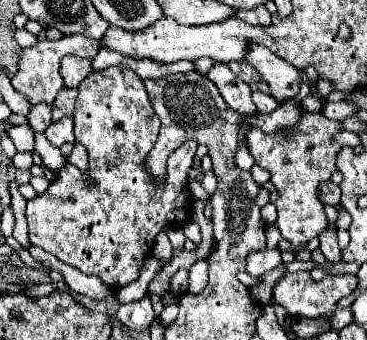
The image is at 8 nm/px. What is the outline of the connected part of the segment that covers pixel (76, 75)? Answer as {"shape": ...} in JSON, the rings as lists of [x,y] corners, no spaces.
{"shape":[[[64,57],[60,63],[60,75],[64,79],[66,87],[78,87],[80,81],[90,73],[90,61],[88,59],[74,59]]]}

